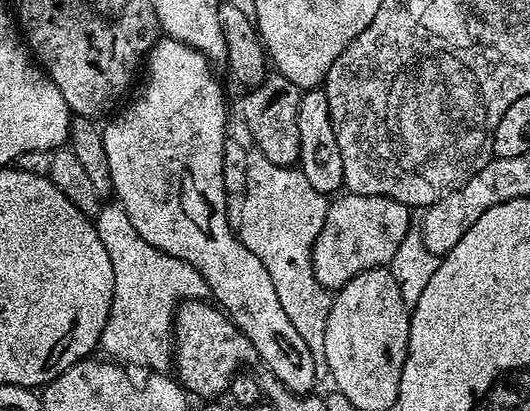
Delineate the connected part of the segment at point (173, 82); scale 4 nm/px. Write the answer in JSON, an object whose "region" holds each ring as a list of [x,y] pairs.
{"region":[[[163,36],[155,41],[154,46],[151,47],[144,61],[144,73],[145,69],[146,78],[142,81],[142,90],[134,98],[131,96],[129,98],[129,101],[131,100],[130,105],[123,104],[109,118],[111,121],[104,125],[102,129],[104,152],[108,154],[110,178],[114,184],[113,196],[124,207],[128,219],[132,219],[132,227],[136,227],[136,231],[140,231],[140,239],[148,239],[148,243],[152,243],[152,247],[156,247],[176,259],[182,259],[192,267],[196,267],[196,271],[200,271],[200,275],[206,281],[209,296],[221,306],[226,316],[234,322],[234,326],[250,340],[255,354],[258,354],[259,360],[261,361],[262,359],[270,367],[269,372],[277,377],[282,384],[287,385],[293,393],[309,394],[313,390],[310,388],[313,387],[314,380],[316,380],[312,351],[308,351],[307,345],[304,344],[304,339],[296,332],[296,327],[292,327],[292,319],[288,319],[288,314],[284,312],[284,307],[280,307],[280,299],[276,295],[276,287],[272,287],[272,278],[269,277],[268,271],[264,268],[264,263],[260,263],[260,259],[256,259],[256,255],[252,255],[252,251],[248,251],[248,247],[244,247],[244,243],[238,239],[238,234],[231,218],[226,216],[228,196],[226,197],[226,181],[222,178],[222,160],[226,157],[226,97],[222,94],[221,87],[213,81],[214,73],[210,70],[213,69],[211,62],[207,61],[197,49],[188,47],[171,37]]]}

